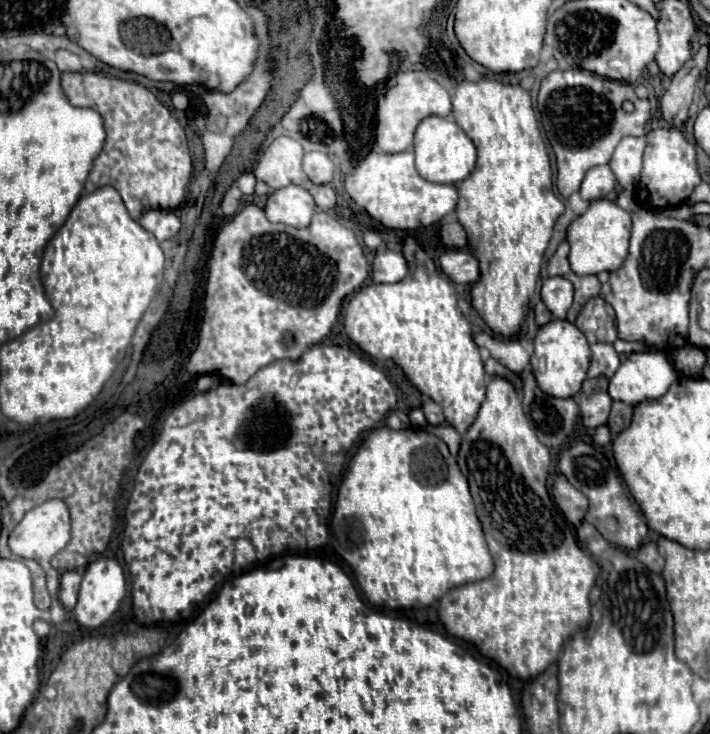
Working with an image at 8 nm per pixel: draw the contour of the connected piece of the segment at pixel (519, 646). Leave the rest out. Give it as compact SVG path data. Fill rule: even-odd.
M502 378L490 380L486 400L480 406L474 424L462 438L458 466L468 478L478 520L494 558L494 572L486 580L462 584L446 592L438 606L440 622L454 638L472 642L482 656L498 662L510 676L522 680L536 678L558 660L558 654L570 634L588 624L588 594L596 582L600 566L580 546L570 548L570 536L574 536L572 526L550 500L546 490L550 452L534 436L534 430L522 412L520 396L510 382Z

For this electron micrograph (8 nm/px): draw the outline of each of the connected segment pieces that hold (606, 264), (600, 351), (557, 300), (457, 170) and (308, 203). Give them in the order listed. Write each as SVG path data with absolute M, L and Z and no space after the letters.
M592 200L588 210L580 214L576 220L566 230L566 240L570 244L570 266L576 274L586 276L586 274L598 274L598 272L612 272L620 268L628 256L628 238L632 230L632 216L622 210L616 202L612 200Z
M592 344L592 362L588 368L588 376L596 378L596 376L614 376L614 372L620 366L620 358L618 352L614 350L612 344Z
M564 276L546 278L542 284L542 300L550 308L554 318L560 320L566 318L566 312L572 306L572 296L574 296L574 288L570 280L566 280Z
M428 116L418 124L414 132L414 154L416 154L416 168L418 174L428 182L438 184L456 184L464 180L476 164L476 146L464 134L464 130L452 120L442 116Z
M290 184L268 196L266 216L270 222L282 222L294 228L306 228L316 212L314 198L302 186Z

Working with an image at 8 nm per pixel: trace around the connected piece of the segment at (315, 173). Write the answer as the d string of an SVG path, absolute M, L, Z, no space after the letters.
M306 152L304 154L304 172L314 184L328 184L334 176L334 164L324 152Z

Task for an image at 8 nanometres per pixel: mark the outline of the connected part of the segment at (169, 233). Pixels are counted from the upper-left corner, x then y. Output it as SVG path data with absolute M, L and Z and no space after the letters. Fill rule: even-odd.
M148 210L142 214L138 222L142 228L152 232L160 242L174 238L180 230L180 218L174 212L166 212L166 210Z

